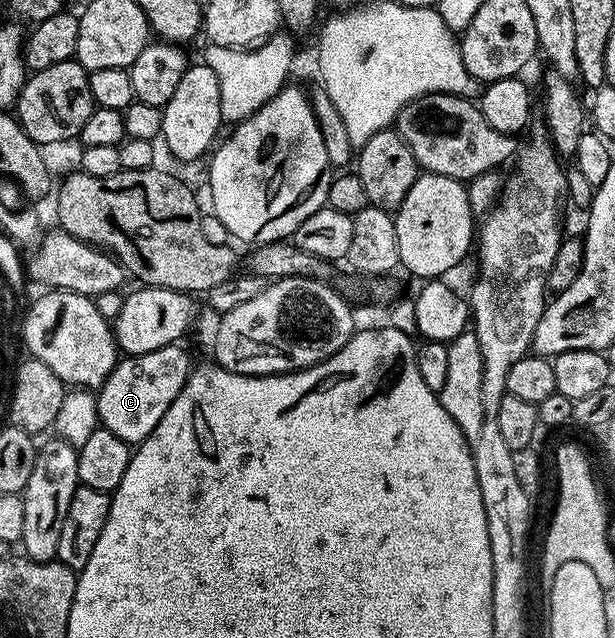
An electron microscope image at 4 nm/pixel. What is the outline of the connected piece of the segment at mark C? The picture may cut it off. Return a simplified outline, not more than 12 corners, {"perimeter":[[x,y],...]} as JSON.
{"perimeter":[[180,343],[118,359],[100,427],[142,444],[195,367]]}

